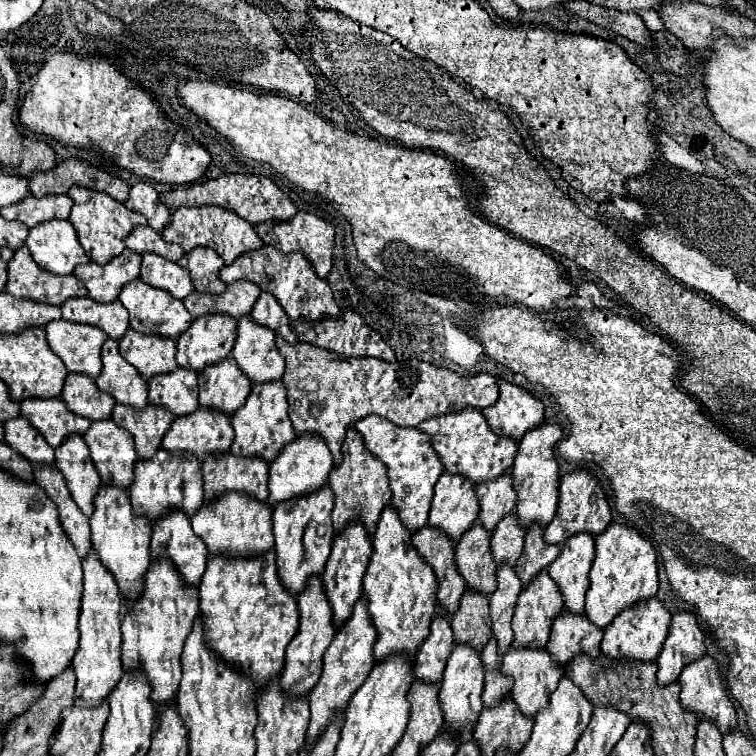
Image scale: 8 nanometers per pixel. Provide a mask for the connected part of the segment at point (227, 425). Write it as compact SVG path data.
M199 407L193 415L189 417L177 417L163 437L161 447L165 447L169 453L191 453L195 459L203 459L205 455L217 455L217 453L227 453L233 443L233 427L231 419L215 409L205 409Z

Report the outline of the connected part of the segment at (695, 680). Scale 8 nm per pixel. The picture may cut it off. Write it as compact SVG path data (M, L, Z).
M709 655L697 659L695 663L689 663L689 667L683 669L683 673L679 675L679 685L681 685L681 703L685 705L685 711L693 711L693 715L697 715L699 721L709 719L717 725L717 729L721 731L721 735L727 735L729 731L735 729L737 717L735 717L735 709L733 703L727 695L723 677L719 673L717 661Z

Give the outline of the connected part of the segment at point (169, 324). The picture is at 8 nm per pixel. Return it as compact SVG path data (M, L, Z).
M135 279L133 283L127 283L127 287L123 287L123 291L119 295L119 301L129 311L131 329L141 331L141 333L149 333L149 335L157 333L157 335L167 337L167 339L177 339L193 323L193 317L189 315L189 311L185 311L185 305L181 301L173 299L167 291L159 291L159 289L149 287L141 279Z

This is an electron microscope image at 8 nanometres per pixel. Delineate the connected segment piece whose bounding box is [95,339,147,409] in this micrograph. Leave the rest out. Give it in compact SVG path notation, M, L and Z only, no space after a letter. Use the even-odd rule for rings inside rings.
M105 341L101 349L101 361L103 371L97 377L95 385L103 393L109 393L117 403L143 409L147 405L147 381L139 375L139 371L133 365L129 365L121 357L117 341Z

